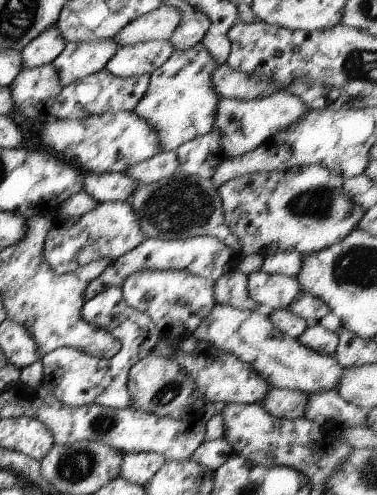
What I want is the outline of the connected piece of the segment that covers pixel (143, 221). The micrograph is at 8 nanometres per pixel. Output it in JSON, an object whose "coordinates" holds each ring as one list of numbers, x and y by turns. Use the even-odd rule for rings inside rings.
{"coordinates":[[176,171,170,177,144,184,137,183,136,189,126,197,128,205,138,217,138,227,145,238,165,240,186,239,186,237,225,234,224,216,217,188,208,179]]}

